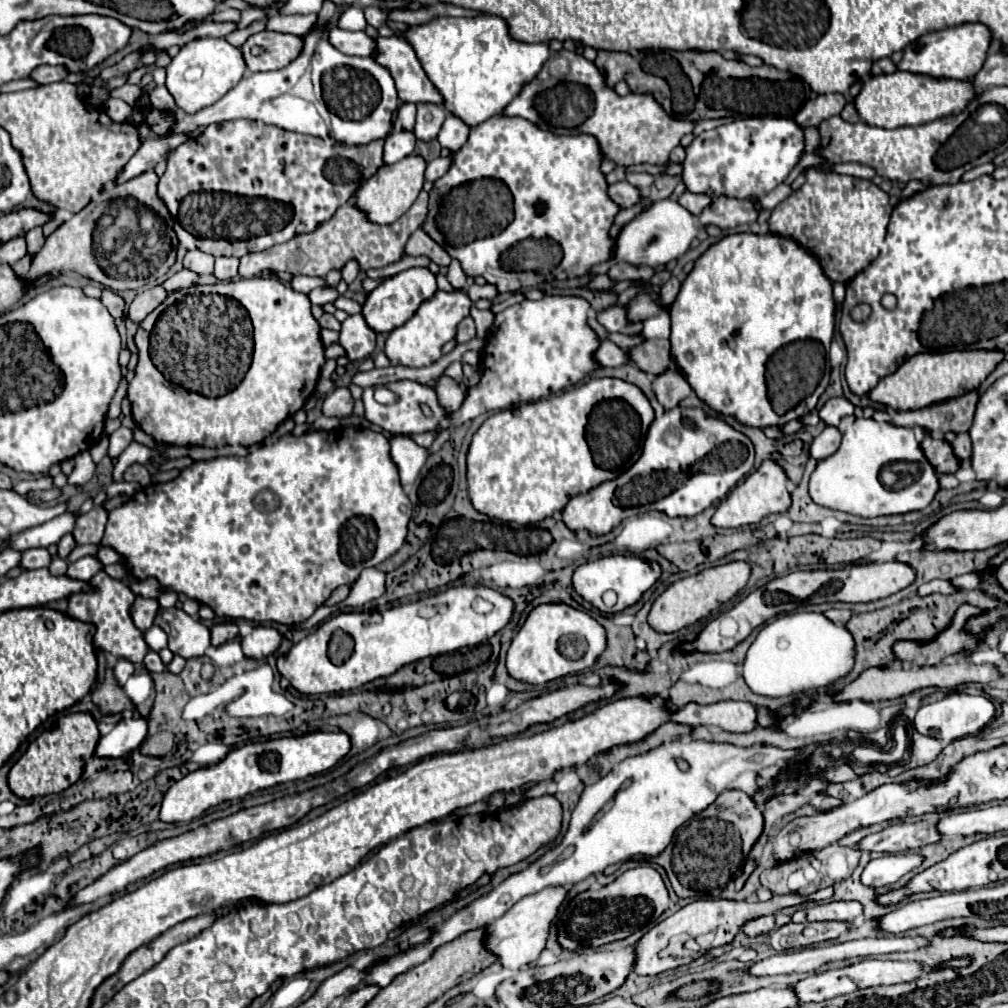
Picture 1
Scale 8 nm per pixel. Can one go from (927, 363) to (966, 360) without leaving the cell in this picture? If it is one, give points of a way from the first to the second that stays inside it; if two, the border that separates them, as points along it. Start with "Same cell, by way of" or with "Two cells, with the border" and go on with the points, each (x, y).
Same cell, by way of (935, 375), (961, 363)

